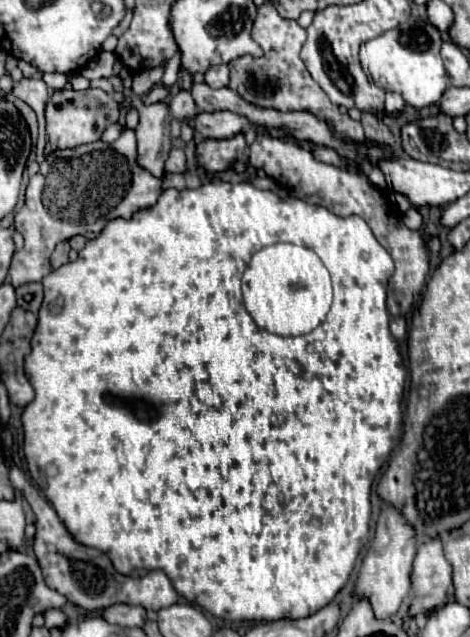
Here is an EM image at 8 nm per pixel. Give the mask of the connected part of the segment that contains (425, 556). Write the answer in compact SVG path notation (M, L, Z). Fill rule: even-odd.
M432 537L418 545L412 567L410 615L426 613L446 603L446 589L452 585L452 567L442 553L442 539Z

